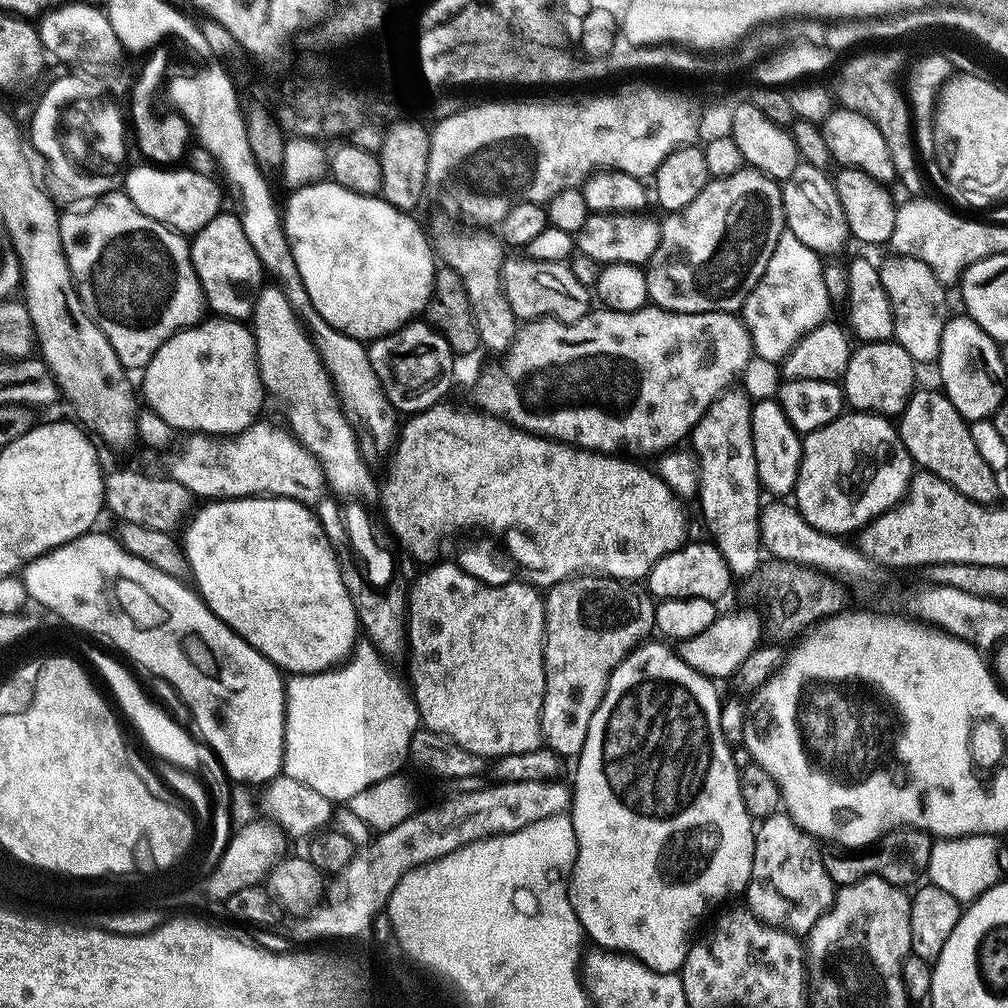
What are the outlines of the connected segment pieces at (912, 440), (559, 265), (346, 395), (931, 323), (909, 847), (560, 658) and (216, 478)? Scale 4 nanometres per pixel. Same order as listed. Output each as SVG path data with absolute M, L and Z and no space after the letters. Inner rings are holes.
M913 391L904 411L898 417L900 437L913 461L938 478L950 482L950 486L966 494L966 498L985 506L995 505L1000 496L1000 484L996 481L999 480L998 473L990 470L982 454L978 454L969 421L958 414L958 410L943 391L920 391Z
M521 258L521 260L505 259L500 277L504 279L504 293L510 302L510 310L514 310L517 321L561 320L564 324L573 324L588 315L590 305L590 288L583 284L564 262L538 262Z
M316 318L313 321L312 328L310 324L311 335L318 341L320 357L324 360L324 366L333 384L336 385L340 407L352 423L352 431L355 432L356 442L360 446L360 455L365 461L372 462L376 451L383 444L393 443L394 432L388 429L388 424L398 419L396 408L386 398L378 376L374 374L374 366L370 366L367 347L353 336L334 330L334 326L330 326L325 320Z
M889 255L885 264L879 265L882 286L888 295L892 307L892 330L895 343L900 344L915 360L917 365L924 366L937 359L940 354L942 330L950 319L948 296L945 285L936 277L935 271L926 262L914 255Z
M905 826L885 832L875 844L865 844L863 848L849 850L843 846L824 846L820 853L822 866L826 866L826 874L830 874L833 885L853 884L867 876L877 876L895 888L907 889L908 884L915 885L915 880L927 873L933 843L929 833Z
M577 574L569 576L567 580L560 580L557 584L551 585L544 596L544 705L540 711L540 735L547 747L553 748L562 758L579 757L582 746L586 742L586 730L590 730L590 718L594 718L594 710L602 702L606 694L606 686L614 674L614 670L623 660L632 653L632 649L645 643L644 636L656 627L656 604L653 597L647 591L635 592L631 583L623 580L614 580L611 576L599 574Z
M257 422L251 424L246 430L235 434L192 434L187 437L188 440L184 444L184 449L180 452L180 457L172 464L172 472L170 471L171 479L176 480L182 486L186 486L193 497L208 496L204 498L260 498L267 494L272 498L283 498L286 500L296 500L299 504L305 506L315 506L325 499L326 496L326 481L324 479L324 471L321 470L319 462L301 446L292 435L287 427L275 428L272 424L263 424Z

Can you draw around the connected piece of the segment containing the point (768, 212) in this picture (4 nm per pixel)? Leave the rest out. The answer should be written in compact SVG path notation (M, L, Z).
M745 166L740 171L730 174L726 178L717 180L709 179L708 185L701 190L698 198L690 202L683 212L669 212L663 217L660 224L660 245L658 250L650 257L646 265L644 277L648 283L648 298L655 307L665 308L668 312L731 312L739 313L744 307L746 298L754 290L754 286L762 278L774 250L778 246L778 238L785 232L784 223L784 193L781 185L777 181L765 176L762 172L757 172L751 166Z

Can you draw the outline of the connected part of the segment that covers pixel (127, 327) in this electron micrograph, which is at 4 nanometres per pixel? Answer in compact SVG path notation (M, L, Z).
M113 190L105 192L103 196L95 201L96 208L92 208L89 212L60 212L60 237L62 238L62 250L68 259L68 265L72 271L72 280L76 284L76 293L80 296L80 301L84 304L85 310L90 314L90 318L102 330L102 334L106 334L106 338L110 342L110 346L114 350L114 354L118 354L118 362L126 370L143 370L147 368L149 362L154 358L154 354L158 354L158 350L172 336L177 336L186 328L195 328L201 323L206 316L206 301L204 299L204 291L200 285L198 274L192 265L192 250L189 241L185 239L181 233L175 228L167 228L162 222L158 222L154 218L150 218L146 214L142 214L138 210L138 206L134 206L134 202L128 197L127 192L123 190Z

